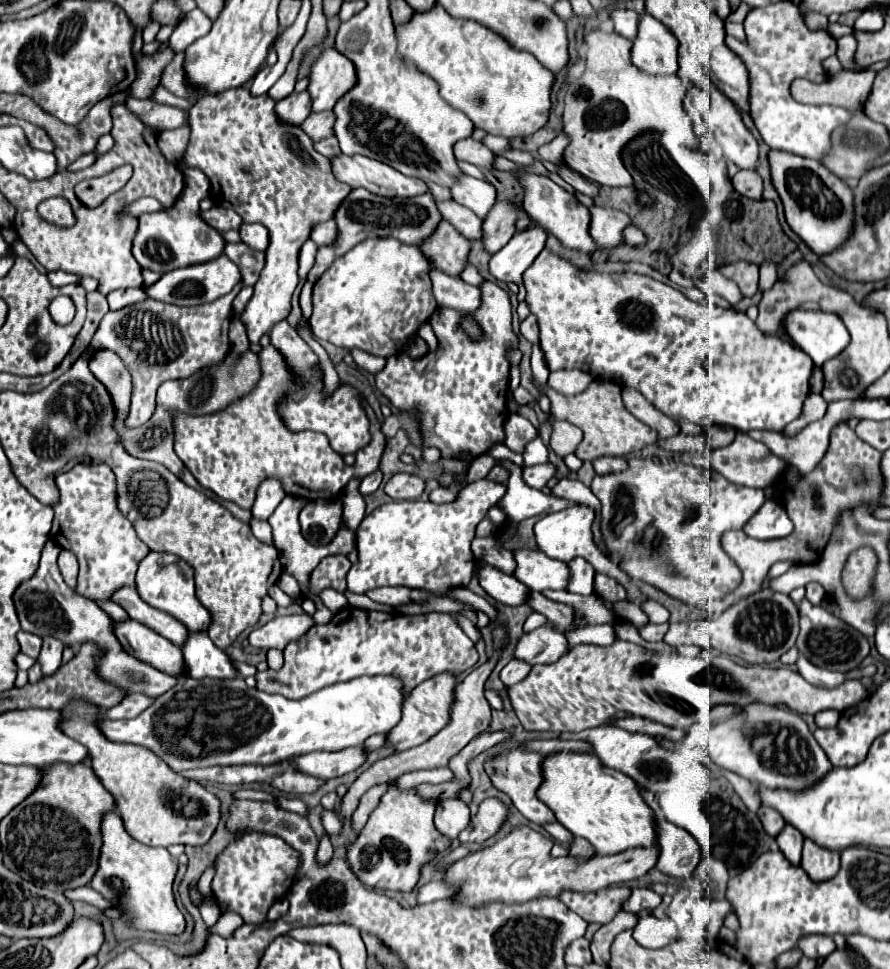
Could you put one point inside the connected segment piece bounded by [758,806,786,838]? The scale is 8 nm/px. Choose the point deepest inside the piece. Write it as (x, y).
(771, 820)

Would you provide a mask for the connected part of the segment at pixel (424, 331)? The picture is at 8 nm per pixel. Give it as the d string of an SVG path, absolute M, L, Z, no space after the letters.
M429 323L423 324L418 331L418 336L426 341L429 352L434 351L438 346L438 340Z

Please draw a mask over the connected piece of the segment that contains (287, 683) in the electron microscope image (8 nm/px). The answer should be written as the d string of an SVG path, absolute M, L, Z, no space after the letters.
M346 606L328 624L314 624L304 636L284 648L284 666L278 672L256 674L256 688L286 698L304 698L328 684L358 676L394 676L402 682L404 696L414 686L436 674L468 674L478 662L474 642L464 634L450 614L392 614Z

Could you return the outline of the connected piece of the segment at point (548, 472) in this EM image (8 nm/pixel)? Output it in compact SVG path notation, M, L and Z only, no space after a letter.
M546 462L546 464L536 464L536 466L528 466L522 470L522 476L524 476L524 482L532 488L544 488L548 484L550 478L556 476L556 466L552 462Z

